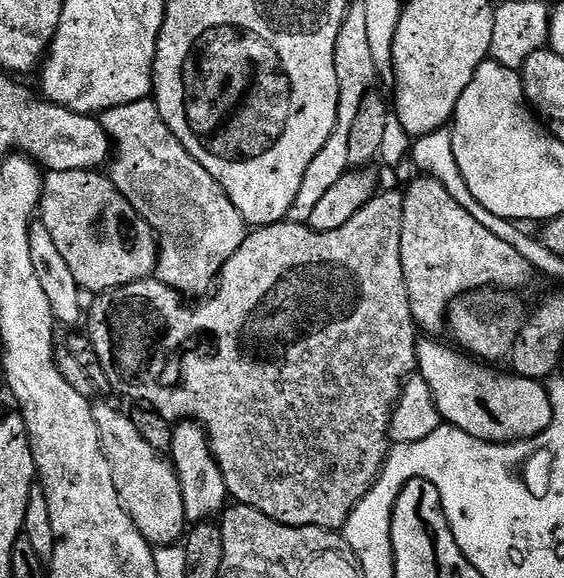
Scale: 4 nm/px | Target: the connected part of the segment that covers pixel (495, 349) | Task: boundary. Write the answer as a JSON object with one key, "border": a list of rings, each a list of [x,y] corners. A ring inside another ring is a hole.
{"border":[[[477,288],[453,300],[448,313],[448,332],[454,335],[453,343],[463,353],[483,362],[502,362],[498,360],[505,356],[507,359],[513,353],[528,315],[528,307],[518,296],[521,295],[517,291],[504,288]]]}

